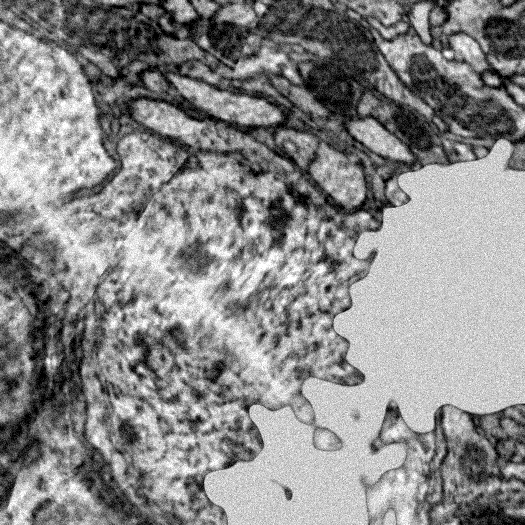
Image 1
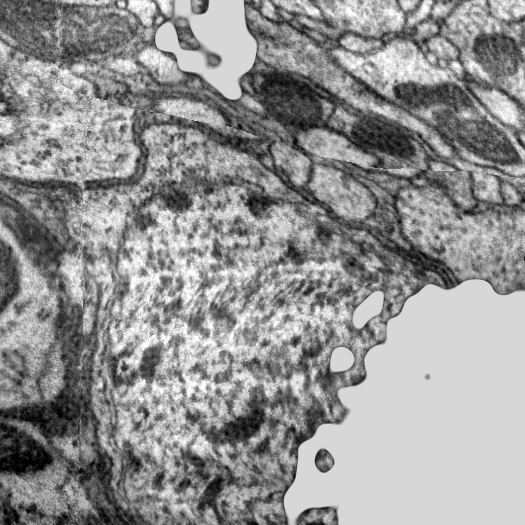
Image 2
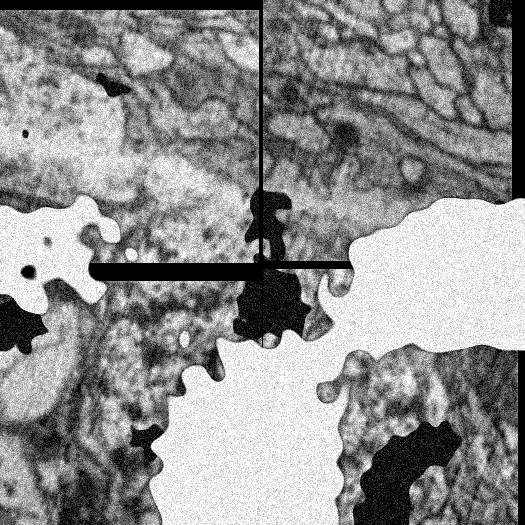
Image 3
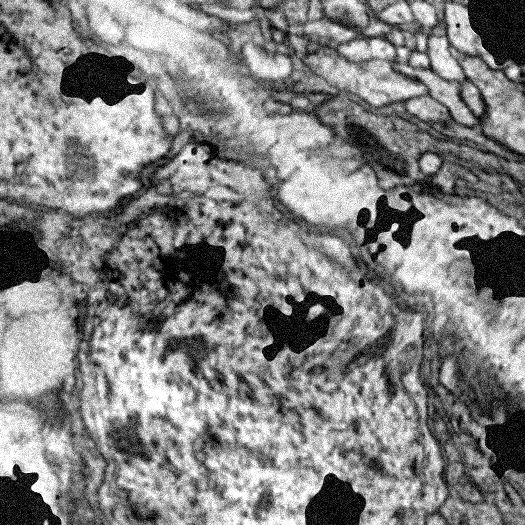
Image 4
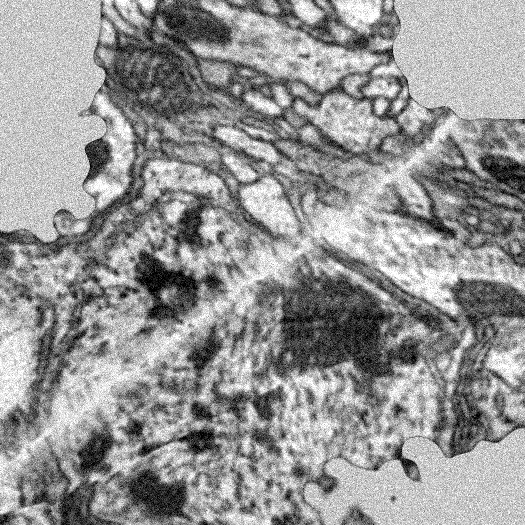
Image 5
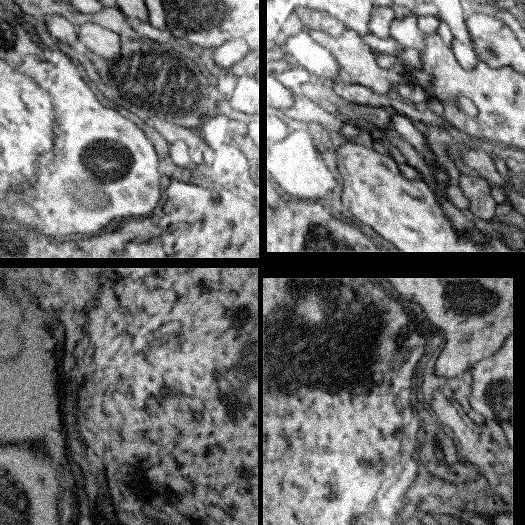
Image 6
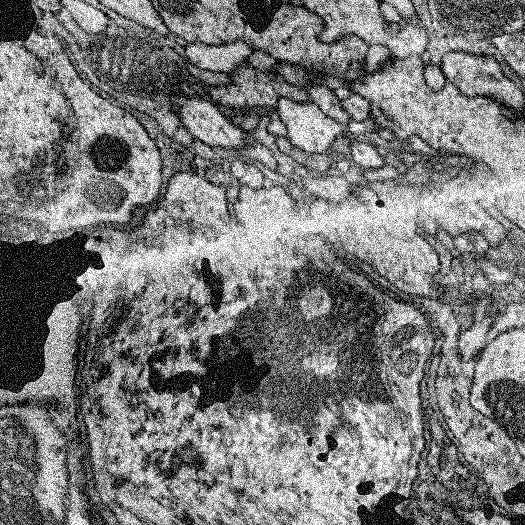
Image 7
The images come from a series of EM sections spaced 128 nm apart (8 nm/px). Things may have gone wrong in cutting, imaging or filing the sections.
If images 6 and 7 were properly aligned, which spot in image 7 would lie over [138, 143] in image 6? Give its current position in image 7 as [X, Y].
[137, 131]

